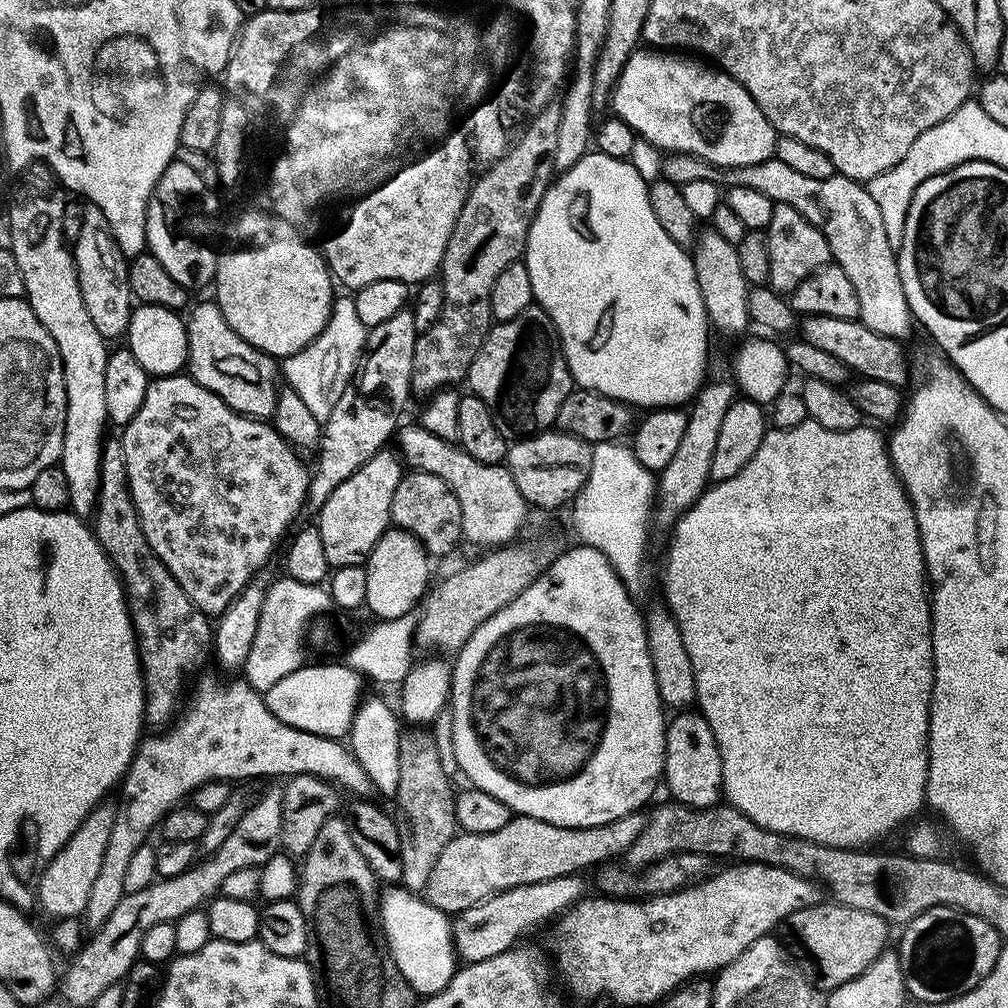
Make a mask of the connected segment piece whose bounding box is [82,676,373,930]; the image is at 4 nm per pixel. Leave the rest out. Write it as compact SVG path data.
M212 676L199 680L195 681L196 693L193 694L192 701L190 696L182 714L177 715L174 723L159 734L152 734L156 736L145 735L141 739L140 745L136 747L136 755L132 758L132 765L128 767L128 773L119 785L120 804L116 808L116 821L110 830L110 842L106 842L102 867L98 870L98 878L94 878L94 886L90 886L90 898L82 913L83 919L88 919L89 929L101 928L106 918L110 918L114 906L118 906L120 899L126 895L126 866L130 866L130 858L134 858L137 848L147 841L144 839L151 834L152 827L155 824L157 827L165 814L183 801L180 799L187 792L192 792L211 780L248 782L251 776L316 776L345 793L353 792L351 795L356 798L367 797L373 791L370 778L347 743L295 728L285 720L280 720L272 713L269 701L264 701L267 699L244 678L239 678L233 684L215 680Z

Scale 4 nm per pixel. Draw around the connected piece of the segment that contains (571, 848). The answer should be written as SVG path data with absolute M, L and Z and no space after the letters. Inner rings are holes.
M638 811L602 826L567 828L516 814L506 826L493 833L461 831L434 864L424 891L425 899L436 909L454 916L512 887L542 883L563 875L583 873L583 868L603 866L623 857L628 848L634 846L647 821L648 816Z

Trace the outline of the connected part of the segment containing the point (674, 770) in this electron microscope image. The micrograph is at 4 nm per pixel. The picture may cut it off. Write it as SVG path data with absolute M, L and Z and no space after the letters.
M680 710L667 721L664 730L663 783L668 783L668 792L673 801L688 808L710 808L722 800L724 775L720 748L716 745L710 722L696 710Z

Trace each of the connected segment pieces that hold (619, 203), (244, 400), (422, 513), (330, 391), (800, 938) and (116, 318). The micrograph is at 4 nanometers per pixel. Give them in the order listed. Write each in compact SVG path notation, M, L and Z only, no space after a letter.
M595 150L589 151L576 165L570 166L568 172L559 173L548 185L546 194L536 211L534 222L530 226L528 245L524 247L522 257L524 265L530 270L530 286L535 303L543 308L554 322L556 332L560 335L560 344L564 347L564 357L573 381L579 387L601 392L640 410L687 405L700 391L700 385L705 383L709 375L707 372L710 325L706 306L702 302L702 294L698 290L692 258L685 249L675 244L670 234L666 234L666 230L662 230L658 218L654 218L654 210L650 210L648 186L649 181L644 180L643 174L632 165L632 162L610 158Z
M208 298L201 304L194 304L187 309L188 316L186 312L187 375L191 376L194 382L198 382L198 386L206 386L206 390L218 394L218 398L222 398L222 402L226 402L226 406L230 406L235 412L253 418L271 417L278 393L277 361L262 350L250 346L250 342L246 342L238 334L234 334L230 322L226 322L215 299Z
M412 470L400 479L398 490L394 490L391 523L411 536L417 536L432 558L457 551L456 543L462 540L462 510L458 498L454 498L450 486L446 486L442 478L434 478L434 474Z
M337 295L332 302L332 313L318 338L307 344L298 354L285 356L282 360L282 376L287 387L294 389L298 396L306 402L307 409L314 418L323 422L328 419L330 410L338 406L338 398L342 398L342 390L352 381L356 373L356 364L364 349L366 329L362 318L358 318L358 309L354 307L351 295Z
M817 902L792 912L786 928L792 931L792 940L801 948L798 964L807 979L824 994L833 992L838 986L858 978L889 947L890 925L870 910L854 910L854 906L835 902Z
M84 204L82 230L78 230L78 238L74 241L71 254L76 262L82 302L86 302L86 314L90 314L90 322L94 322L94 330L102 334L105 342L113 342L112 340L118 339L119 336L120 339L127 337L128 323L134 307L134 297L128 277L130 260L122 254L110 230L110 222L106 222L106 214L102 214L98 206Z

